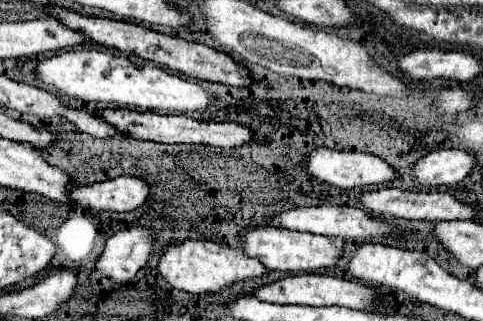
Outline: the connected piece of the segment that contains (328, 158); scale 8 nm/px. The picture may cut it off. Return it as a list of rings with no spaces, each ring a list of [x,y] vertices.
[[[317,148],[311,152],[307,160],[307,170],[311,176],[325,180],[327,184],[339,186],[339,188],[365,188],[365,186],[379,186],[379,184],[391,184],[399,176],[385,160],[373,154],[359,154],[359,152],[337,152],[327,148]]]

